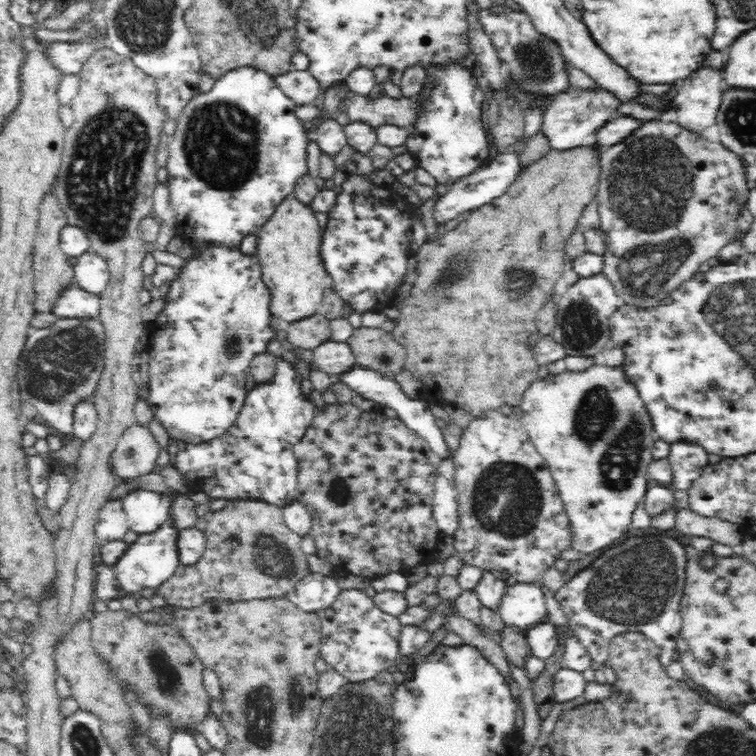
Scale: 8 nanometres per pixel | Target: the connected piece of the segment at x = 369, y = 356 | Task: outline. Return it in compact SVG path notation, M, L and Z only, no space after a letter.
M350 318L350 322L354 328L347 343L356 363L392 378L403 370L406 352L391 332L384 328L356 326L354 318Z

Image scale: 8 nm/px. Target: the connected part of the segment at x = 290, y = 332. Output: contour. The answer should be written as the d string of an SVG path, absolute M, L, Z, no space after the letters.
M315 313L308 318L300 318L294 322L276 320L278 328L286 332L287 340L293 347L312 350L321 342L330 339L331 327L328 319Z

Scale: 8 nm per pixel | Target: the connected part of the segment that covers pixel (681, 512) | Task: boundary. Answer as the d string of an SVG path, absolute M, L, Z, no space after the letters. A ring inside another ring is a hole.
M680 508L674 514L674 527L686 536L704 536L716 543L738 548L743 531L718 517L703 517L689 508Z

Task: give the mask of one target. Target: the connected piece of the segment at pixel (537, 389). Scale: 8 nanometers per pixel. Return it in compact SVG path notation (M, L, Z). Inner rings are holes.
M596 364L585 371L548 373L544 380L530 384L520 404L522 426L536 450L550 464L549 469L572 521L572 549L590 554L612 544L629 530L632 514L647 492L647 468L653 461L652 447L657 439L650 413L637 385L623 365Z

